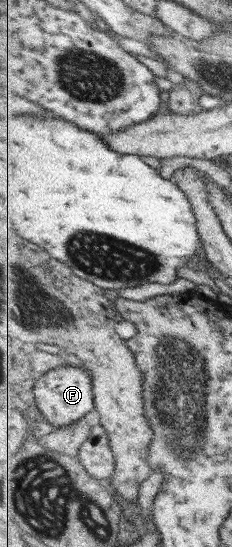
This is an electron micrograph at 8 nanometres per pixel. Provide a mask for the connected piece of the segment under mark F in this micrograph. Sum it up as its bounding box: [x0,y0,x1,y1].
[26,365,96,428]

